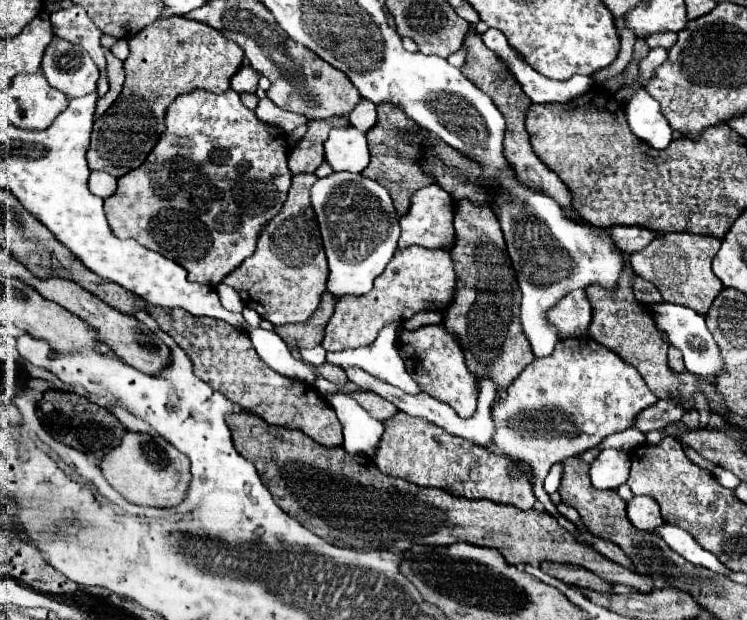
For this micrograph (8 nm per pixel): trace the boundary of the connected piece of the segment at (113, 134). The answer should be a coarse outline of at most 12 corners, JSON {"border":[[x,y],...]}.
{"border":[[186,17],[134,35],[88,167],[140,167],[182,93],[226,93],[244,51]]}

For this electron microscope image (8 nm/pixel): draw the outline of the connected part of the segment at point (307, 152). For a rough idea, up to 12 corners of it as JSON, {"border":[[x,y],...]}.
{"border":[[346,117],[308,123],[304,141],[288,157],[292,175],[314,173],[324,161],[322,145]]}

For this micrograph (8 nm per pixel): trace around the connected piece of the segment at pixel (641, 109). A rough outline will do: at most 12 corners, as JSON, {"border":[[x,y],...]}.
{"border":[[638,87],[628,101],[632,133],[654,149],[673,130],[658,101]]}

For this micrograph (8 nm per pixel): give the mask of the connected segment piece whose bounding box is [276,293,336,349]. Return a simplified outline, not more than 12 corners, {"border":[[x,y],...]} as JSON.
{"border":[[324,293],[308,321],[276,327],[286,345],[298,349],[322,343],[336,299]]}

